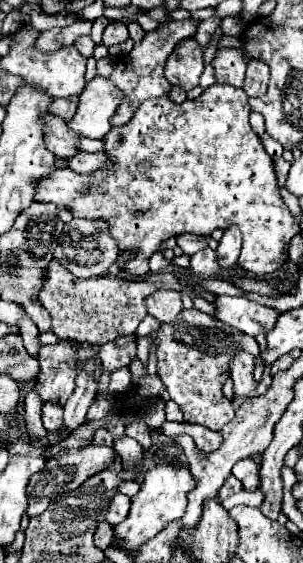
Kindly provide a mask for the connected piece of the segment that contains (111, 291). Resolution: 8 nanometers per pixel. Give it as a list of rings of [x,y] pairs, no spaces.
[[[51,260],[45,278],[43,288],[37,296],[45,308],[49,308],[53,316],[53,334],[57,334],[61,340],[77,340],[77,342],[89,342],[89,344],[107,344],[111,340],[117,340],[117,336],[131,336],[135,334],[139,322],[147,316],[143,298],[153,294],[157,288],[169,288],[169,290],[183,290],[187,294],[201,294],[205,300],[213,302],[215,296],[211,292],[199,290],[199,288],[181,288],[179,280],[173,274],[165,272],[149,272],[141,280],[125,280],[119,276],[93,276],[87,280],[81,280],[73,276],[59,260]]]

